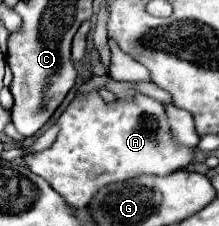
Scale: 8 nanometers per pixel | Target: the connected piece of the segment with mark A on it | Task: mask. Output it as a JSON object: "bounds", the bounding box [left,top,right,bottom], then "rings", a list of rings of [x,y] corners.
{"bounds":[25,91,193,208],"rings":[[[93,91],[87,98],[75,98],[57,124],[61,130],[53,146],[27,156],[25,162],[31,172],[45,178],[73,208],[89,204],[95,192],[109,182],[127,180],[139,174],[165,176],[189,166],[193,160],[191,148],[177,146],[171,140],[163,104],[145,94],[106,102],[98,91]]]}

